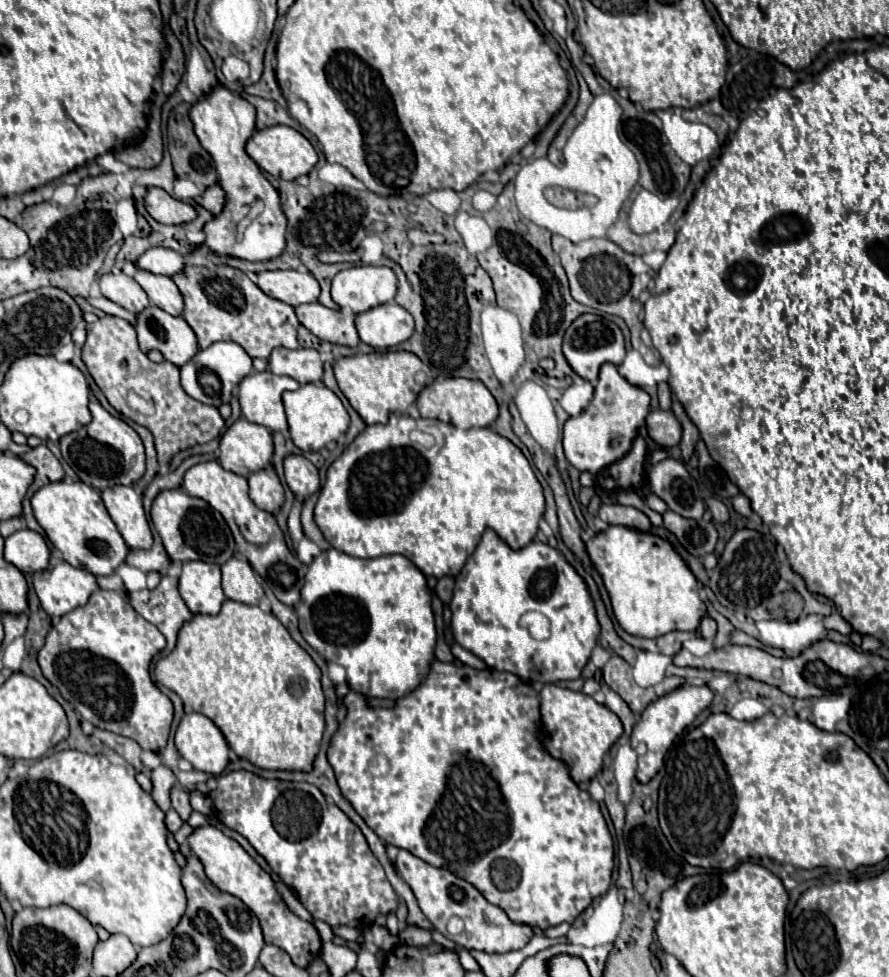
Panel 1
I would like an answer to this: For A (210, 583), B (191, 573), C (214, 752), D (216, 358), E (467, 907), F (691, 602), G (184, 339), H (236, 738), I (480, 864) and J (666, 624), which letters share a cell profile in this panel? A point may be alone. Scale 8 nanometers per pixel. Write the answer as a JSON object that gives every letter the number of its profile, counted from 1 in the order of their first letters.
{"A":1,"B":1,"C":2,"D":3,"E":4,"F":5,"G":6,"H":7,"I":8,"J":5}

